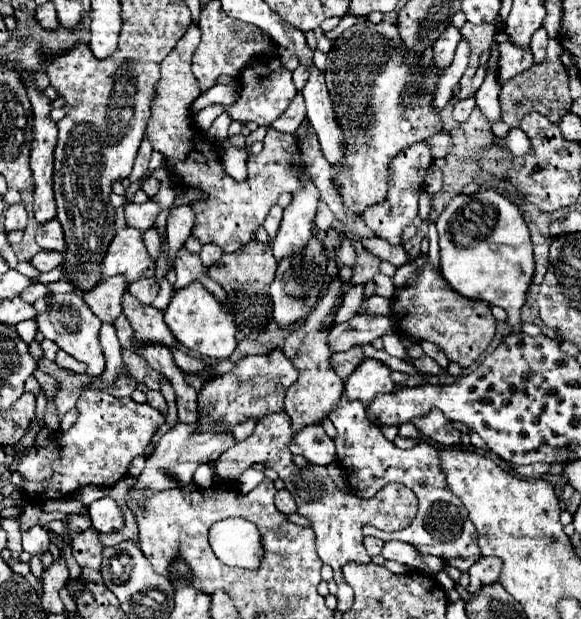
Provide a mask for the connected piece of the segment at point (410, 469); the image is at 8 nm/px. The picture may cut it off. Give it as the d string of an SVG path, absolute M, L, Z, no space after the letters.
M344 394L338 406L328 414L328 418L334 422L338 432L334 438L336 458L346 468L350 490L356 496L370 498L384 484L400 482L408 486L418 496L418 502L420 502L418 514L408 528L400 532L382 532L372 525L365 525L362 528L364 536L376 536L384 542L388 540L410 542L420 552L430 552L444 560L480 556L474 524L470 524L466 510L462 508L462 502L454 494L450 494L450 490L446 488L442 480L442 470L438 468L438 454L430 444L420 442L410 450L400 450L390 440L386 440L378 428L370 428L370 424L366 424L364 404L360 400L348 400Z

